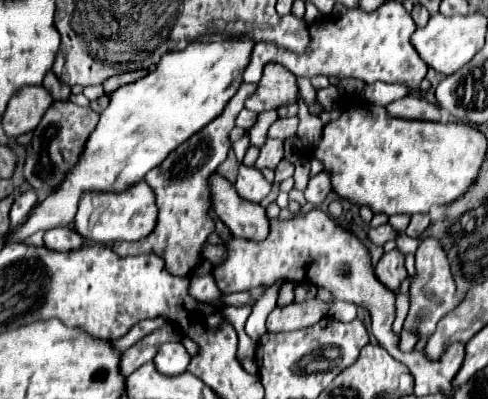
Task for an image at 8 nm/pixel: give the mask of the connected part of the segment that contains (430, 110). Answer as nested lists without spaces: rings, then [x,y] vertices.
[[[406,95],[398,101],[386,105],[386,111],[392,117],[402,119],[424,119],[424,121],[440,121],[440,109],[434,103],[428,103],[424,97]]]

